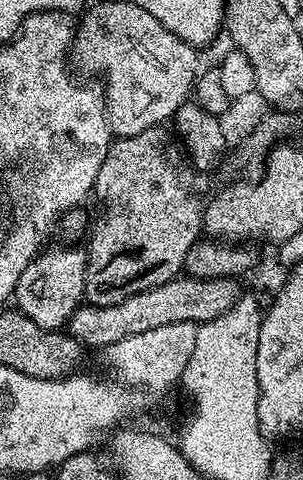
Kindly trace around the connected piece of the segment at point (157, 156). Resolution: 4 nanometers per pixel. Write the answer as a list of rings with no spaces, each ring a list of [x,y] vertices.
[[[153,125],[144,131],[140,131],[140,135],[128,135],[127,137],[119,137],[111,140],[108,147],[108,155],[104,155],[104,163],[100,163],[100,175],[96,175],[96,183],[94,184],[92,193],[102,204],[102,214],[98,217],[98,222],[89,230],[90,245],[88,244],[88,252],[86,255],[86,295],[85,300],[92,305],[111,305],[112,303],[120,303],[124,299],[128,299],[128,295],[136,295],[140,291],[148,291],[152,287],[156,287],[160,283],[168,283],[172,278],[179,276],[183,272],[182,264],[188,255],[188,251],[192,251],[192,247],[203,236],[202,215],[204,212],[204,201],[198,198],[198,189],[194,186],[195,170],[192,168],[187,154],[184,152],[181,144],[176,140],[175,134],[169,128],[162,125]]]

